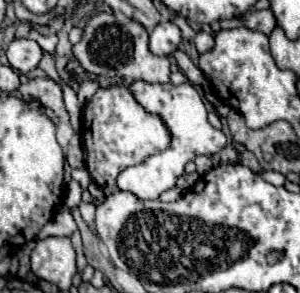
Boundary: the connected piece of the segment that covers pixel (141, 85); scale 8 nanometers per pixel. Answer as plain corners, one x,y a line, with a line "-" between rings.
133,81
129,85
129,89
135,95
135,99
145,107
145,111
161,115
161,119
165,121
165,125
171,131
171,145
169,145
169,149
165,149
157,155
151,155
147,161
125,169
117,177
117,187
123,191
135,193
139,199
159,199
159,195
163,191
175,187
177,179
185,173
187,161
195,159
197,155
219,153
227,145
227,139
225,139
223,131
217,131
207,121
207,109
205,109
197,89
191,83
183,83
183,85
175,87
171,83
153,85
153,83
145,83
145,81

